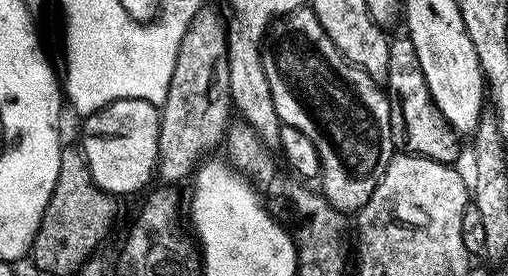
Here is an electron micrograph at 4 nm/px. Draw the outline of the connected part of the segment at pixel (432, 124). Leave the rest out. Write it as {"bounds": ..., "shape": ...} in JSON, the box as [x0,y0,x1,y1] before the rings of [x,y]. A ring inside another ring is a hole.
{"bounds":[385,37,460,164],"shape":[[[406,37],[392,38],[389,42],[389,73],[385,84],[387,100],[391,106],[391,140],[400,152],[424,155],[438,163],[454,164],[459,155],[460,136],[449,125],[447,118],[437,109],[421,73],[413,41]]]}

